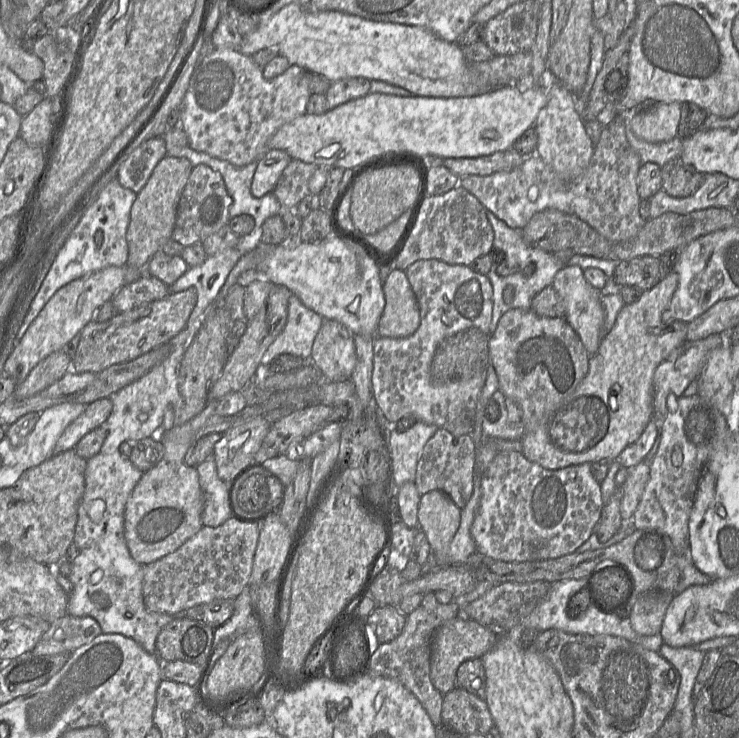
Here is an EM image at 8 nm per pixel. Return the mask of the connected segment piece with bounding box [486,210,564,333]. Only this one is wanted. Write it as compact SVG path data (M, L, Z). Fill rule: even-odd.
M486 210L486 216L494 232L493 250L501 250L507 256L510 274L502 277L497 274L497 263L493 263L488 279L491 282L493 293L493 310L490 324L491 333L496 329L501 316L511 309L531 309L531 302L536 294L551 286L556 273L564 266L555 253L548 253L528 245L523 239L522 229L510 228L505 222Z

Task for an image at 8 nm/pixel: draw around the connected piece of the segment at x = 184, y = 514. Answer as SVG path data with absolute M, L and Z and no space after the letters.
M162 460L143 473L125 507L124 538L131 557L140 565L176 551L204 526L204 497L195 467Z

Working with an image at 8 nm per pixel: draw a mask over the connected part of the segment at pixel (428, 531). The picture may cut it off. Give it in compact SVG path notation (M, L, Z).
M433 490L421 495L417 516L418 528L425 533L438 566L448 566L449 548L460 526L461 509L447 494Z

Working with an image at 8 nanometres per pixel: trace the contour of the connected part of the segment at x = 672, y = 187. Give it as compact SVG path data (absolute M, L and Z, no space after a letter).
M674 159L662 168L662 190L671 197L688 197L700 187L703 179L703 173L680 159Z

